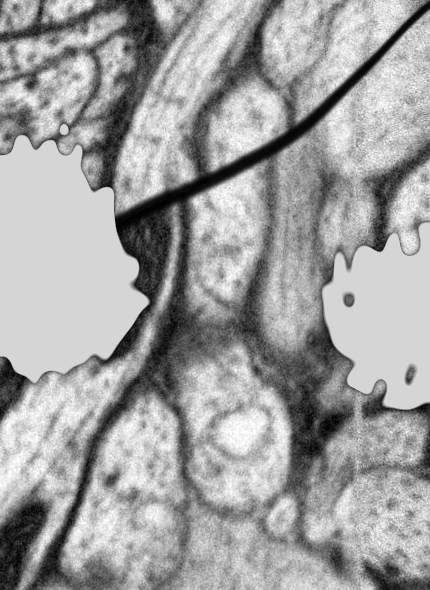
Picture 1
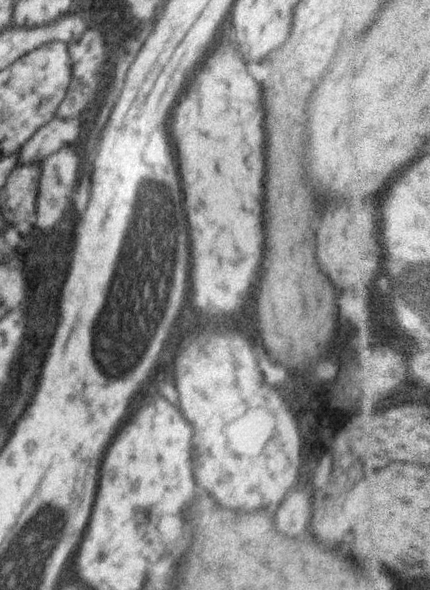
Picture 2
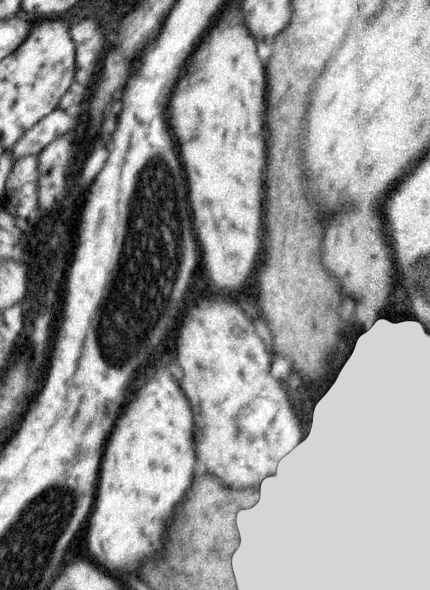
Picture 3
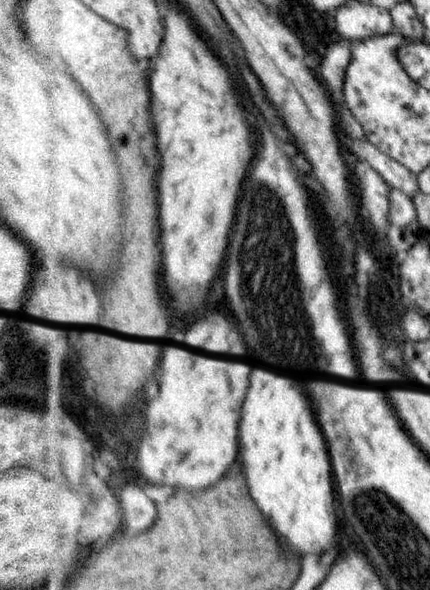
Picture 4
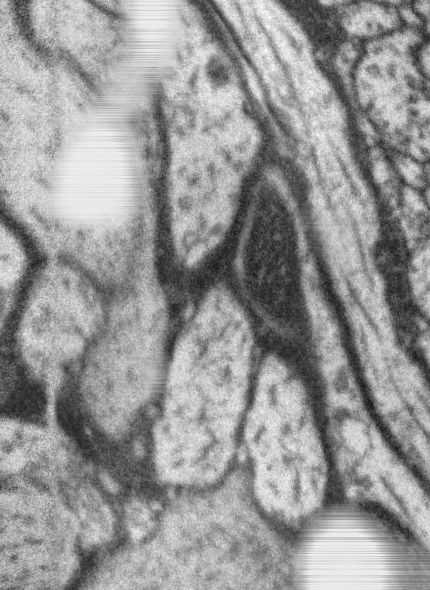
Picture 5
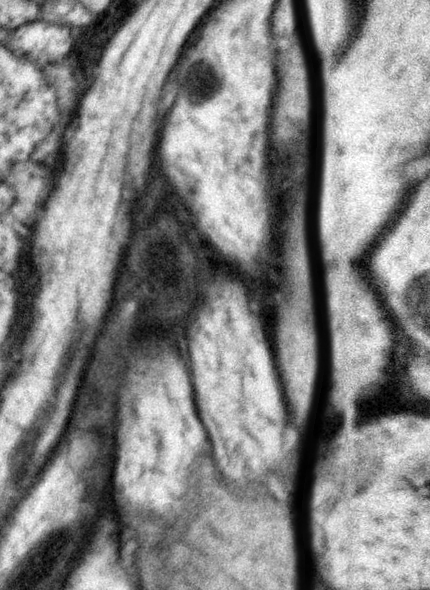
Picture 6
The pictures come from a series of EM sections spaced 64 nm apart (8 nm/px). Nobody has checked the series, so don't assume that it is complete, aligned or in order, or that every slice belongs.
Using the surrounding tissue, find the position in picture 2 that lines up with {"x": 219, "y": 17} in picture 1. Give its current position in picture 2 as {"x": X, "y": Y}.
{"x": 195, "y": 9}

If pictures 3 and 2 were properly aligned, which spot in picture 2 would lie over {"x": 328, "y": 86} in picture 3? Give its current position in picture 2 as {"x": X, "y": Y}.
{"x": 319, "y": 97}

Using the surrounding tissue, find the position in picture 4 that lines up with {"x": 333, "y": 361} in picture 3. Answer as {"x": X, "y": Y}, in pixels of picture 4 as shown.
{"x": 92, "y": 376}

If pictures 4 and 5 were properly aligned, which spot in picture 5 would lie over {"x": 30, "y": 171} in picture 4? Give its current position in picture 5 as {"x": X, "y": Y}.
{"x": 31, "y": 159}

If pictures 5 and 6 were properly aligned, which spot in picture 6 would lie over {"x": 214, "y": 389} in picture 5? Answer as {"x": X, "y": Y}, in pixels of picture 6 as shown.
{"x": 233, "y": 399}

